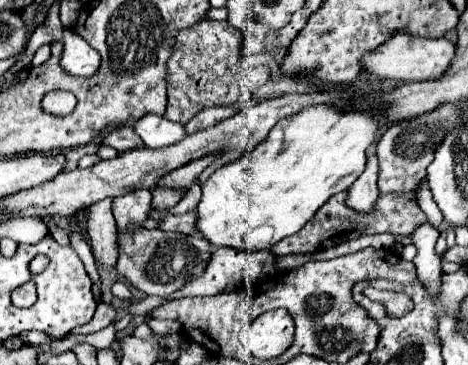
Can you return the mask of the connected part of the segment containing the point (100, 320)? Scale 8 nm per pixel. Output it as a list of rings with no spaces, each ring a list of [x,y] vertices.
[[[102,301],[102,303],[98,305],[98,309],[96,309],[96,313],[94,313],[92,321],[90,321],[90,323],[86,323],[86,325],[82,325],[82,327],[76,327],[72,333],[76,333],[76,335],[96,333],[96,331],[100,331],[100,329],[108,327],[114,319],[116,319],[116,309],[114,309],[110,303],[104,303],[104,301]]]

